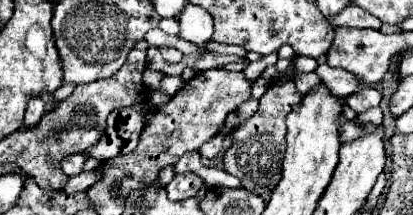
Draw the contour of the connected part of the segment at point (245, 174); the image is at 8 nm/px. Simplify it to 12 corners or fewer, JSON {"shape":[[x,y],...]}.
{"shape":[[272,80],[258,110],[230,134],[222,170],[268,196],[286,150],[286,116],[302,102]]}

